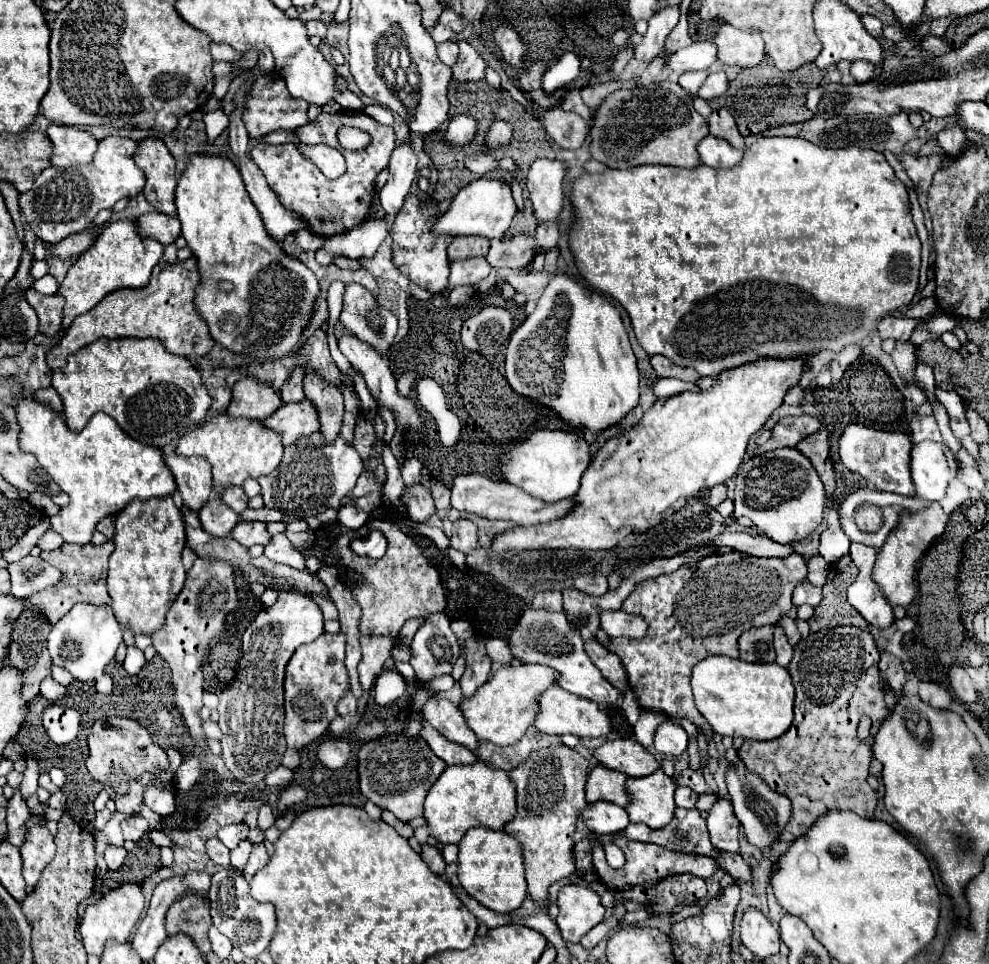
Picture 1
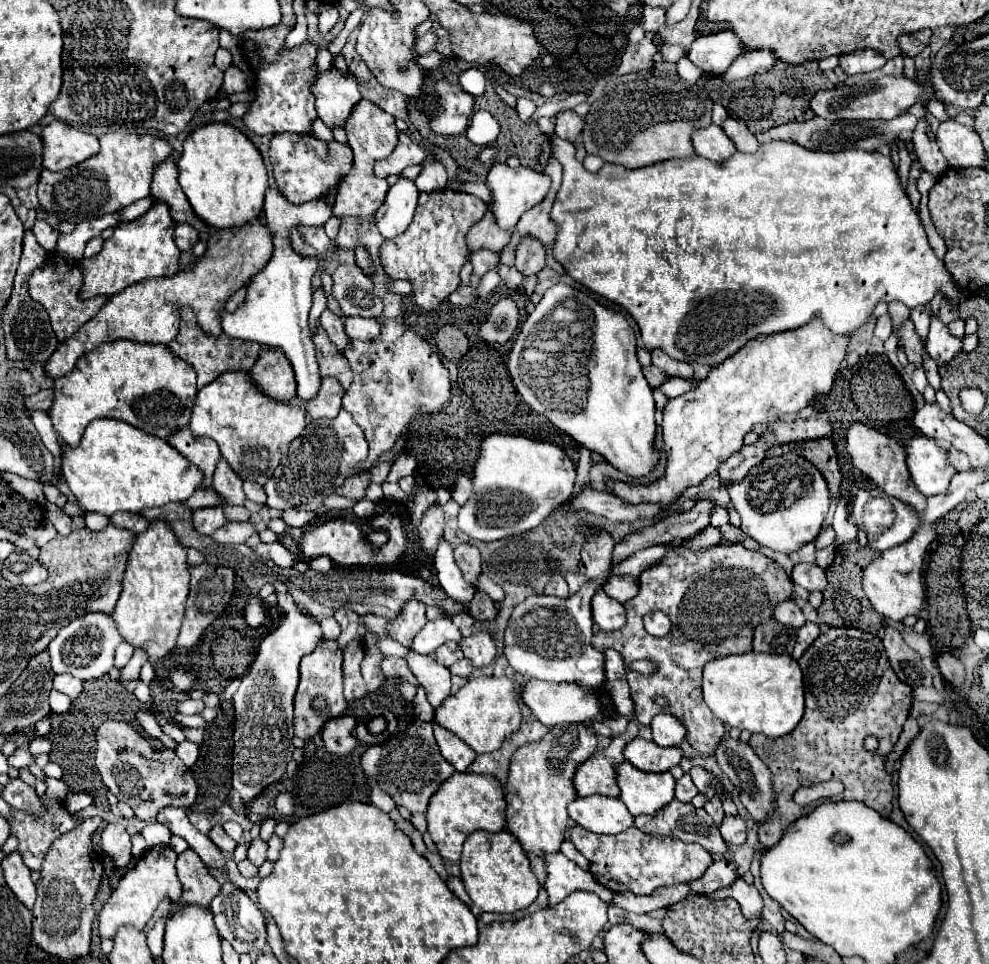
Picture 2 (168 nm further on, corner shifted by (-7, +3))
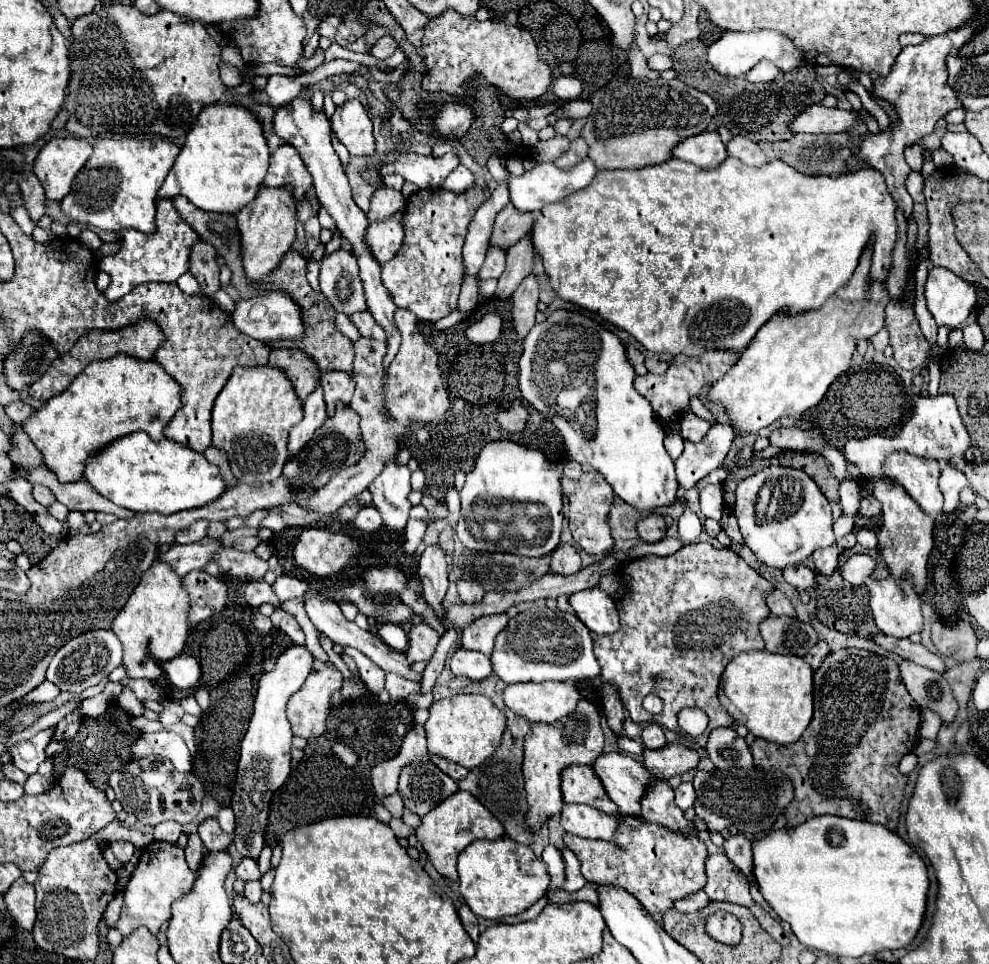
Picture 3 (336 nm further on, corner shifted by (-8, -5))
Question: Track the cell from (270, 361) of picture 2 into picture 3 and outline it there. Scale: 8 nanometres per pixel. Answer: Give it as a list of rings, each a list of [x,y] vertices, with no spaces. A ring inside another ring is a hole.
[[[273,348],[269,366],[279,366],[291,378],[299,400],[305,400],[319,384],[321,370],[309,354],[299,348]]]

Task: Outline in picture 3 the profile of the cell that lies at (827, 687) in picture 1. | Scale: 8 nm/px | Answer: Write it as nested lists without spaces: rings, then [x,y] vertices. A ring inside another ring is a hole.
[[[847,648],[829,654],[821,668],[815,672],[815,714],[801,740],[789,746],[779,746],[775,742],[755,738],[749,748],[753,762],[759,768],[765,768],[767,772],[789,772],[789,778],[793,780],[795,798],[793,804],[789,804],[789,808],[785,810],[785,818],[789,822],[787,826],[797,826],[807,822],[809,818],[831,814],[863,822],[877,822],[895,832],[907,786],[907,776],[901,774],[897,766],[905,754],[915,750],[919,742],[919,722],[921,710],[917,712],[917,702],[909,696],[901,680],[897,662],[861,648]],[[831,774],[839,784],[837,796],[831,796]]]

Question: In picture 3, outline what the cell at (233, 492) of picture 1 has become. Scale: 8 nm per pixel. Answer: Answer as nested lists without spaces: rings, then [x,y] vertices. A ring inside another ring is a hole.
[[[209,446],[205,452],[205,458],[209,460],[209,462],[213,462],[213,464],[217,464],[219,468],[221,468],[221,476],[223,476],[223,480],[229,484],[229,486],[233,486],[237,480],[233,478],[233,474],[229,472],[229,464],[227,464],[227,456],[225,456],[225,452],[221,450],[221,448],[215,448],[215,446]]]

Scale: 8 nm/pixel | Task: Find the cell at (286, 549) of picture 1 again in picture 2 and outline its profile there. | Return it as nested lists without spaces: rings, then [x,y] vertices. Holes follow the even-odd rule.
[[[270,542],[270,544],[258,544],[256,548],[256,554],[260,554],[262,558],[268,558],[272,560],[276,566],[280,568],[290,568],[294,566],[294,556],[290,550],[286,550],[280,542]]]

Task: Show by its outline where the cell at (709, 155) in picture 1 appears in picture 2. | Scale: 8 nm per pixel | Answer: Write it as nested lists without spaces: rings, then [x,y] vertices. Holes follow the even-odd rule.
[[[710,124],[708,128],[694,132],[692,144],[698,156],[708,158],[712,162],[724,162],[736,152],[736,146],[732,144],[732,140],[716,124]]]

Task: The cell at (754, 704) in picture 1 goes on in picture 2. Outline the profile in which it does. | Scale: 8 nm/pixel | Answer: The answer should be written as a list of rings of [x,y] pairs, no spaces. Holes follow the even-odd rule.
[[[738,654],[710,660],[702,670],[702,696],[728,728],[780,738],[790,734],[804,712],[804,684],[798,662],[788,654]]]

